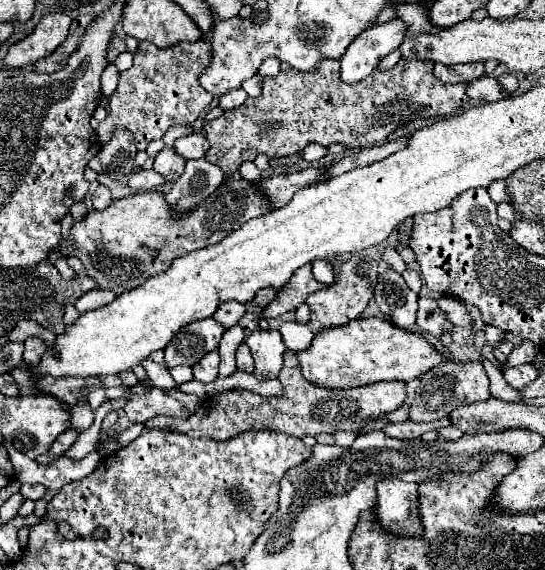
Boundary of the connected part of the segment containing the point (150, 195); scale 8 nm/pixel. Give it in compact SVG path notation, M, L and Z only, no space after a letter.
M235 179L221 183L219 189L187 217L171 217L167 203L159 191L135 193L113 201L107 209L91 209L81 221L75 221L69 237L59 243L59 253L63 257L77 257L87 269L87 275L97 281L101 289L111 289L115 293L131 291L143 285L155 273L163 273L167 265L189 251L203 249L217 243L229 231L239 229L251 215L269 213L269 203L257 191L255 183L245 179Z

